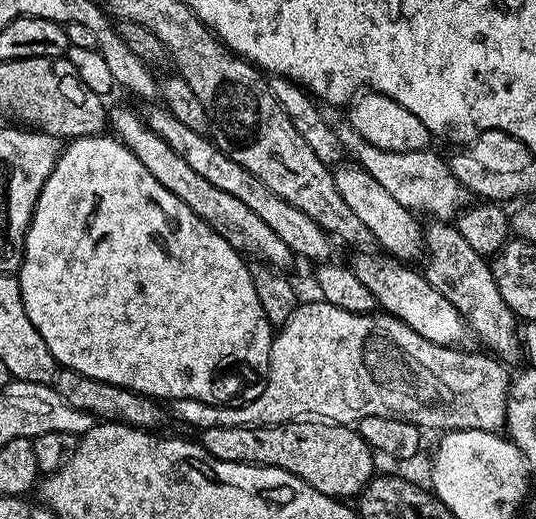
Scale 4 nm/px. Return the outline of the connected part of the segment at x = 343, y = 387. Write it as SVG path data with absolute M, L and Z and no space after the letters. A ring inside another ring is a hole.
M315 298L310 304L305 304L305 302L298 303L297 308L291 314L291 318L285 324L280 325L279 331L273 337L271 354L269 355L269 376L265 380L265 385L259 394L259 398L244 401L240 406L208 404L207 402L199 402L198 400L175 400L172 401L171 408L177 411L179 419L186 420L191 427L197 428L196 430L204 430L211 426L243 426L244 428L251 428L254 426L301 422L306 418L320 418L325 422L353 426L356 425L358 420L362 420L368 416L398 416L399 419L411 422L422 430L428 430L428 428L441 428L440 430L470 428L471 430L500 433L505 428L505 400L509 396L511 376L505 373L507 371L506 365L500 359L494 358L489 354L480 356L477 352L460 352L462 349L457 346L429 342L427 338L415 334L415 330L411 330L411 326L407 326L403 321L397 320L388 314L377 315L366 314L364 312L349 312L339 306L328 304L322 298ZM365 348L373 348L375 355L385 356L381 360L381 368L385 372L389 372L393 368L393 360L389 356L397 354L397 392L381 392L380 378L373 373L371 365L365 364Z

